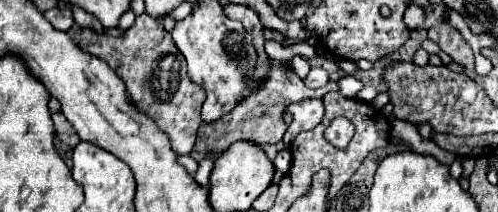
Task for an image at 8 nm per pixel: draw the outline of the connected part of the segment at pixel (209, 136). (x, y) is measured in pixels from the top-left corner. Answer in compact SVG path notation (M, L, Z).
M270 60L269 73L267 73L267 81L263 81L263 85L259 85L259 89L251 95L247 95L231 113L223 115L219 121L211 121L211 123L203 123L199 127L197 133L197 143L195 149L189 153L195 161L201 161L203 157L207 157L209 153L221 155L231 143L239 141L239 139L249 139L255 141L259 145L265 143L277 143L283 139L283 133L287 129L287 125L283 123L283 113L285 109L295 103L301 101L305 97L323 97L327 93L325 87L321 89L307 89L303 85L303 81L297 77L297 73L282 62Z

